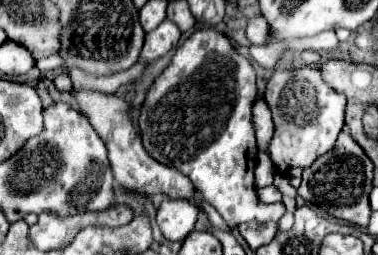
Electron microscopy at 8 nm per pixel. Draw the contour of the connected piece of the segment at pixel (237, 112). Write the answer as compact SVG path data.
M201 28L197 32L193 32L173 54L171 62L155 76L155 80L149 84L147 88L147 94L145 94L145 102L141 104L141 110L139 110L139 118L137 118L137 126L139 126L139 136L141 136L141 142L143 142L143 148L147 150L149 156L153 156L157 162L165 164L165 166L171 166L179 172L183 172L197 188L197 192L205 198L205 202L209 202L221 216L223 220L229 224L229 226L239 226L243 222L279 222L281 216L285 214L285 206L283 204L265 204L259 200L257 196L257 190L255 190L255 178L253 178L253 168L255 168L255 152L257 152L257 144L255 144L255 130L253 130L253 122L251 122L251 108L253 108L253 102L255 102L255 96L257 96L257 86L255 86L255 70L253 66L249 64L249 60L245 56L241 56L233 46L231 46L231 40L215 30L215 28Z

